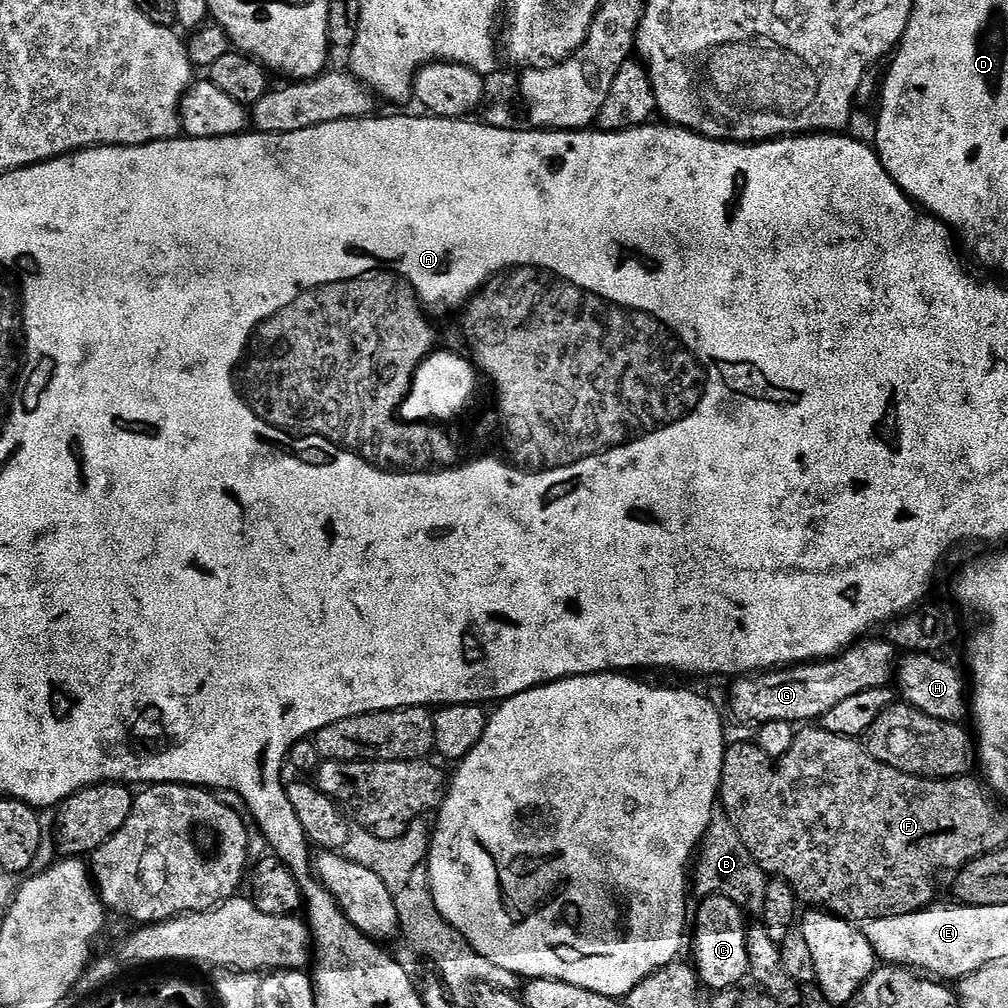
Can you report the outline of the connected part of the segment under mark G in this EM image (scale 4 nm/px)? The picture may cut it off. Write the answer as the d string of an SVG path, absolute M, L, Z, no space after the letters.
M861 638L851 648L844 649L838 656L815 662L794 664L786 668L774 668L759 674L749 674L731 681L730 685L730 712L741 725L759 726L766 722L790 722L796 724L800 720L804 722L819 721L826 710L834 710L845 698L854 694L862 694L862 690L878 690L887 688L893 683L898 667L898 650L886 638L872 640L873 638Z

